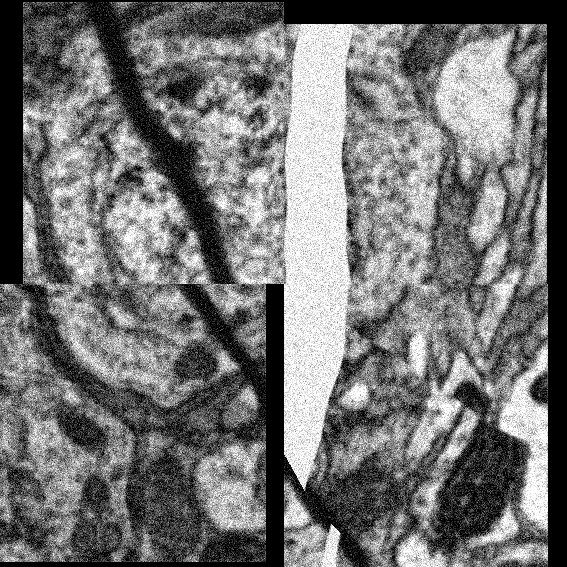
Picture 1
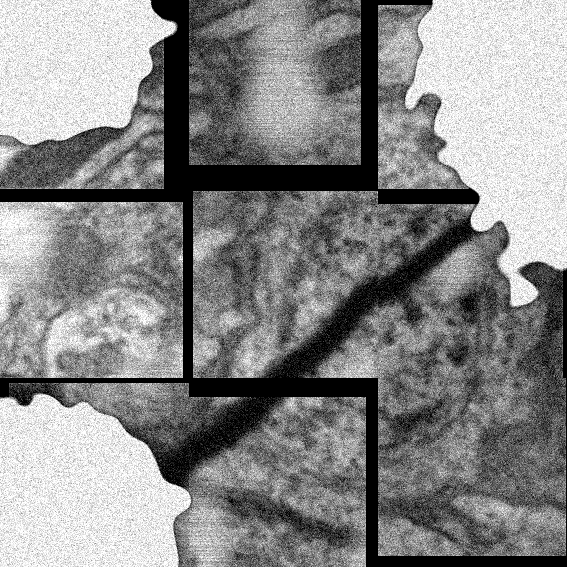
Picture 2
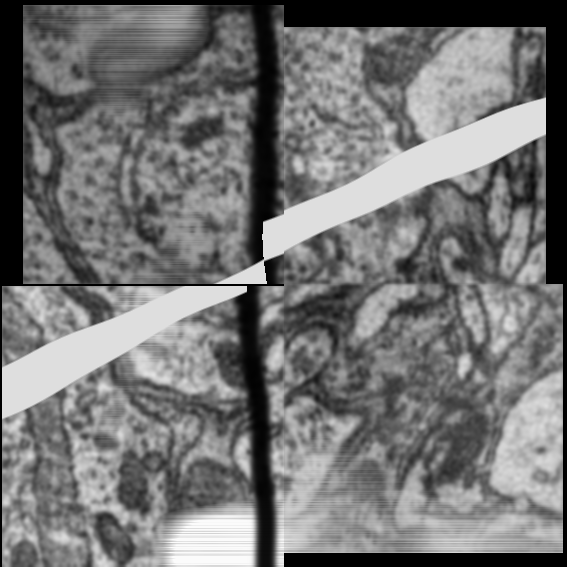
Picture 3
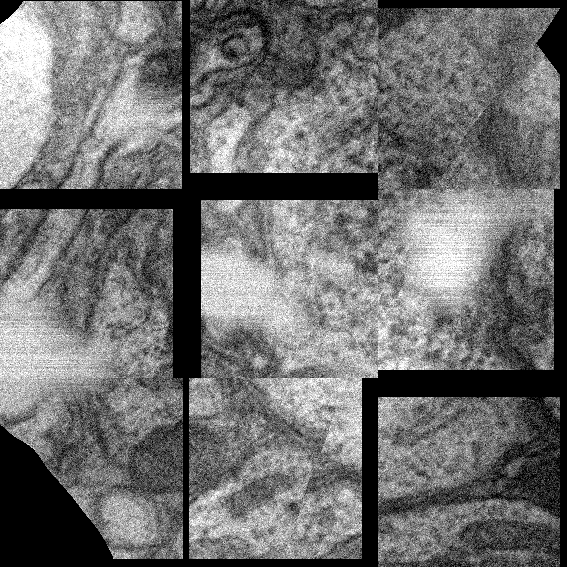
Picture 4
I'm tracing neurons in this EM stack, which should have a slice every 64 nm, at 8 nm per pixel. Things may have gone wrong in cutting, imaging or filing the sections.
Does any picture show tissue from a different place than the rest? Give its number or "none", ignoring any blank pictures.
none

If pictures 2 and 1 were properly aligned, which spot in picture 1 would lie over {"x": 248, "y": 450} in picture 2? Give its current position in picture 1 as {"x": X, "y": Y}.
{"x": 103, "y": 308}

